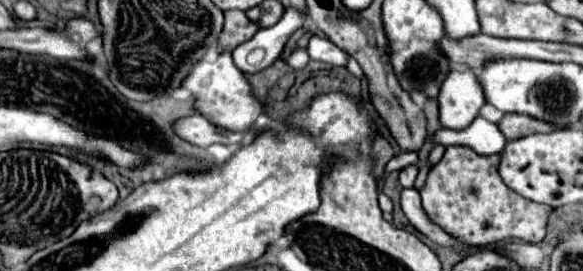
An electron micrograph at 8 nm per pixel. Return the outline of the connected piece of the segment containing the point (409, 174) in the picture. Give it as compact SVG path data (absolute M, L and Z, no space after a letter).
M408 165L400 171L400 183L402 187L412 187L414 185L414 179L418 175L418 165Z

